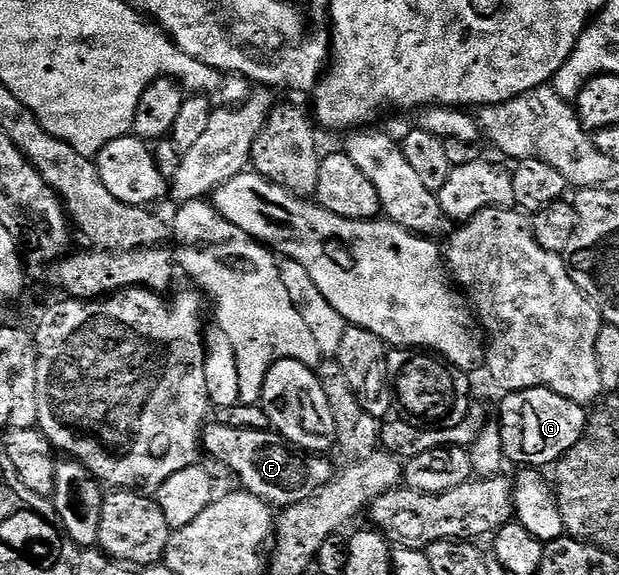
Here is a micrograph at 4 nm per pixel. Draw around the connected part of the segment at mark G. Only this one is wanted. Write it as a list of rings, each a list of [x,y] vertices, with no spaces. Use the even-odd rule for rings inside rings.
[[[538,386],[537,388],[510,391],[506,397],[507,399],[499,408],[497,425],[503,440],[504,455],[508,459],[512,458],[515,462],[523,462],[519,464],[526,464],[531,468],[544,468],[543,466],[547,465],[550,467],[566,456],[566,453],[581,440],[587,430],[588,411],[583,411],[586,409],[580,403],[558,394],[555,390],[550,390],[545,386]]]

